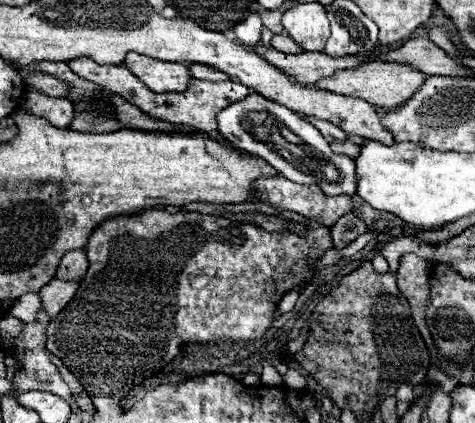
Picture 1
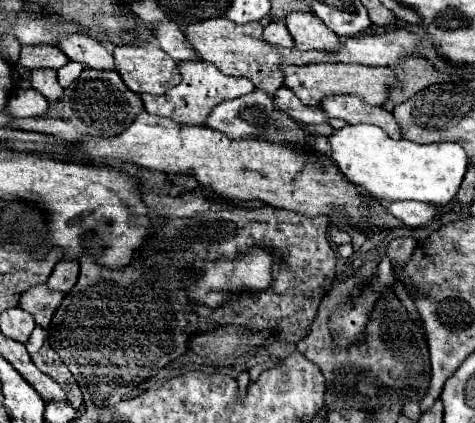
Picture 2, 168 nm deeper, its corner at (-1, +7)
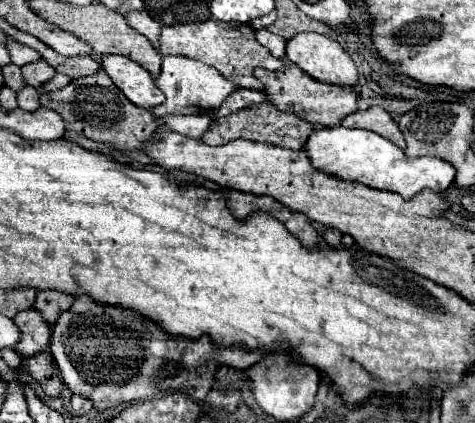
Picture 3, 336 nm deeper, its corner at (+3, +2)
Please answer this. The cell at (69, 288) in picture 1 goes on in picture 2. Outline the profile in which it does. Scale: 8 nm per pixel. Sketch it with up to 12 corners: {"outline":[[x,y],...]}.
{"outline":[[36,285],[20,297],[18,307],[38,327],[50,325],[64,295]]}

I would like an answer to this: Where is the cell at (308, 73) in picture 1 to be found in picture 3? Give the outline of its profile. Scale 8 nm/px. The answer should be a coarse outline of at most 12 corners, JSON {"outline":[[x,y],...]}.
{"outline":[[218,20],[164,26],[160,52],[264,90],[254,68],[280,70],[254,28]]}

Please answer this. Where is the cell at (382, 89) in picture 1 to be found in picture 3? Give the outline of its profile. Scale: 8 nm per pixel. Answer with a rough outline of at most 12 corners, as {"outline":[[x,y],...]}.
{"outline":[[298,66],[256,68],[270,102],[310,124],[338,126],[358,110],[352,86]]}

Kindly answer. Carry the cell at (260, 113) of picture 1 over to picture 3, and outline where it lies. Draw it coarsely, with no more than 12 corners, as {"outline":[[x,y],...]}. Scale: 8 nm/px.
{"outline":[[166,116],[170,130],[200,140],[210,116]]}

